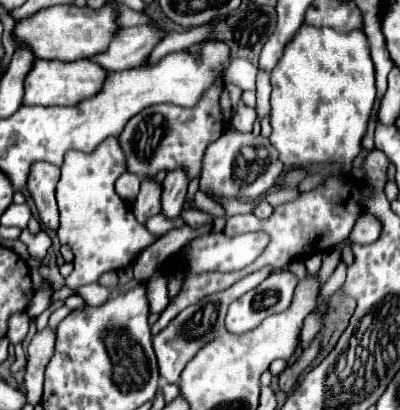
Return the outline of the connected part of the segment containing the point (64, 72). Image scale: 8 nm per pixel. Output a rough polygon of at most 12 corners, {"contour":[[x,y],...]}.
{"contour":[[35,59],[25,105],[77,105],[109,71],[89,59]]}

